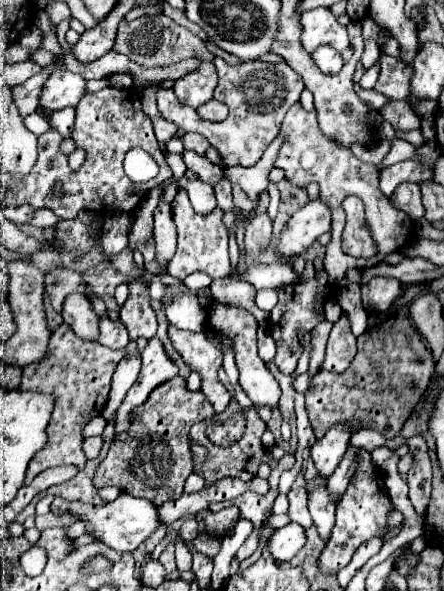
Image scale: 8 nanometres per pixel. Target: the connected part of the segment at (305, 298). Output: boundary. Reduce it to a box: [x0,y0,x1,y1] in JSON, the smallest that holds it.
[269,281,323,373]

